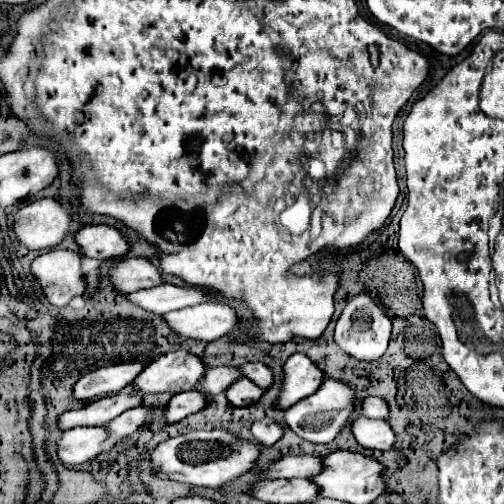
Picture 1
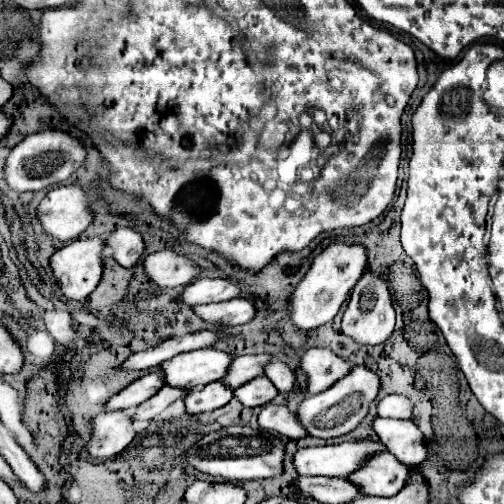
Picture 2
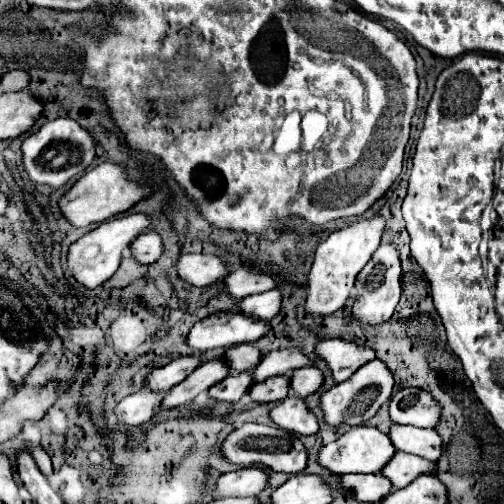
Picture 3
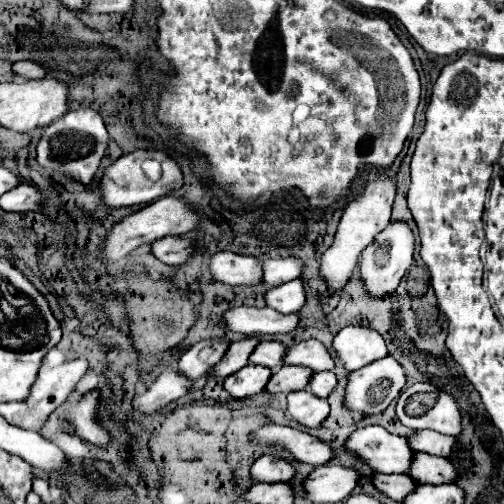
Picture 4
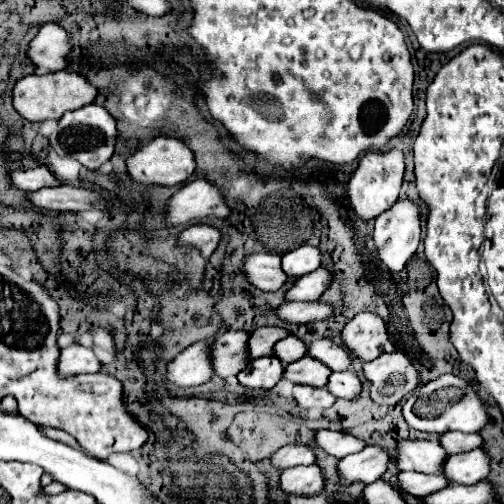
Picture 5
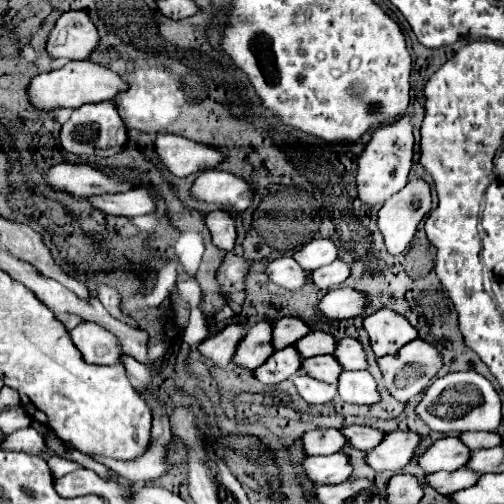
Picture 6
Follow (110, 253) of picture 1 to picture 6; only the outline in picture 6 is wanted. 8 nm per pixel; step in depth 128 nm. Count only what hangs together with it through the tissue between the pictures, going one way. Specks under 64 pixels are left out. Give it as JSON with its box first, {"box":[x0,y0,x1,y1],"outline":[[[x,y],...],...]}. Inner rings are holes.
{"box":[206,210,236,250],"outline":[[[214,210],[206,216],[206,226],[212,232],[212,240],[222,250],[232,250],[236,244],[236,218],[228,210]]]}

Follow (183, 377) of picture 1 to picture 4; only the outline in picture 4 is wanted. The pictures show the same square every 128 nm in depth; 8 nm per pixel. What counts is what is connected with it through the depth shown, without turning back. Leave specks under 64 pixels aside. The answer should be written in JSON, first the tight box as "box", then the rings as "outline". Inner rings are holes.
{"box":[250,340,288,370],"outline":[[[264,340],[256,346],[256,350],[252,352],[250,356],[250,362],[252,364],[262,364],[262,366],[268,366],[272,370],[278,370],[282,368],[284,364],[280,364],[280,356],[284,356],[288,348],[282,344],[282,342],[276,342],[276,340]]]}

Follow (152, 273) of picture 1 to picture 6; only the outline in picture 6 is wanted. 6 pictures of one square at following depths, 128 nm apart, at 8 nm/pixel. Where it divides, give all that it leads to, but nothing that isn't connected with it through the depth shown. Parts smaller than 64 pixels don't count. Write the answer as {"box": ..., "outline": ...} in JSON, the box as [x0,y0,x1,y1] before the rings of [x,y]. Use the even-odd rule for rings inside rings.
{"box":[266,258,310,290],"outline":[[[276,258],[268,264],[266,268],[268,276],[272,282],[276,282],[280,288],[286,290],[300,290],[304,288],[310,280],[308,280],[308,272],[304,272],[300,268],[300,264],[296,264],[296,260],[292,258]]]}

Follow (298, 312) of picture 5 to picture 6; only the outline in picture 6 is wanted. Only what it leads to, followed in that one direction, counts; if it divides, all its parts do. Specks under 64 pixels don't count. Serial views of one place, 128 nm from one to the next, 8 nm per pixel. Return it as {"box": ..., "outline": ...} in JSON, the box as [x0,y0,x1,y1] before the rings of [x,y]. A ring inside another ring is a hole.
{"box":[318,286,368,320],"outline":[[[346,286],[328,292],[318,304],[324,316],[332,320],[348,320],[348,318],[362,316],[366,312],[366,306],[368,306],[368,296],[360,290],[346,288]]]}

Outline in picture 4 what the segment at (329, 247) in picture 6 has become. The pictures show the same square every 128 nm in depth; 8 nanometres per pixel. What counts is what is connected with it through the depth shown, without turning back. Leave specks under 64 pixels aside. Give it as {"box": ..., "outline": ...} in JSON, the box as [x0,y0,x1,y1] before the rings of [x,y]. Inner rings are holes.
{"box":[264,256,304,286],"outline":[[[298,256],[264,260],[264,284],[280,286],[294,278],[300,278],[304,272],[304,262]]]}

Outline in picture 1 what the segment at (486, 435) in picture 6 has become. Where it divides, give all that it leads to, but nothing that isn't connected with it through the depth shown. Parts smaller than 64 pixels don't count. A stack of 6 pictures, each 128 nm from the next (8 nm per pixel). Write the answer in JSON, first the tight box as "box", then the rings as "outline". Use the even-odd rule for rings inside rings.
{"box":[352,416,396,450],"outline":[[[360,416],[352,424],[352,432],[358,444],[370,450],[388,450],[396,446],[396,432],[392,432],[386,420],[368,420]]]}

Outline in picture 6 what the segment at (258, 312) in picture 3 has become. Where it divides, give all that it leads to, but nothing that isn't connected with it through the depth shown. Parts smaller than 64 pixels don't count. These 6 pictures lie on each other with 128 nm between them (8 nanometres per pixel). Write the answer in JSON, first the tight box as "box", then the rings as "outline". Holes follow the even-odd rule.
{"box":[312,260,350,290],"outline":[[[334,260],[332,264],[314,270],[312,272],[312,282],[320,290],[330,290],[330,288],[338,288],[348,276],[350,276],[350,266],[342,260]]]}

